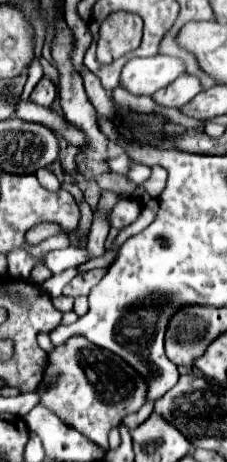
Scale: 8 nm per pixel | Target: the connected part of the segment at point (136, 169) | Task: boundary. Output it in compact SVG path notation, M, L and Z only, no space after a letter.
M131 163L129 165L129 171L125 173L133 183L141 185L149 175L151 175L151 169L147 165L141 165L141 163Z

